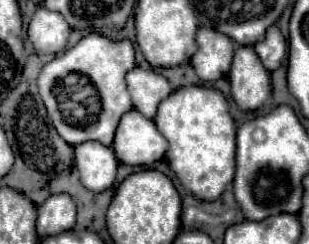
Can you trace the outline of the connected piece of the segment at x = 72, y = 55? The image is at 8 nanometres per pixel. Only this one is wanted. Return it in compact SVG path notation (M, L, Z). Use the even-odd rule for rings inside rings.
M91 32L91 34L83 36L73 48L69 48L65 54L57 56L55 60L51 60L49 64L43 66L43 70L39 74L39 80L37 80L39 94L41 94L41 100L45 102L47 114L51 118L55 130L61 134L61 138L65 138L65 142L69 142L71 146L77 146L77 144L87 142L87 140L97 140L105 146L111 146L113 134L115 134L115 128L117 128L117 122L119 122L121 114L125 114L125 110L133 108L127 86L125 86L125 74L133 66L135 66L135 50L133 50L133 44L129 40L111 40L111 38L107 38L103 34L97 34L97 32ZM71 72L79 72L79 74L87 76L91 80L91 84L95 86L95 90L99 92L101 110L97 114L97 122L93 122L93 124L85 124L85 126L69 124L69 122L65 122L63 114L57 108L53 88L59 80L69 76Z

